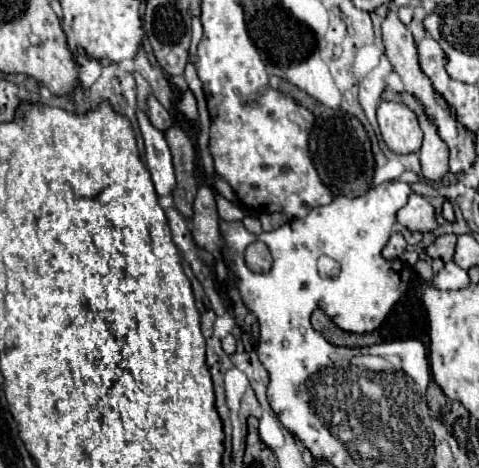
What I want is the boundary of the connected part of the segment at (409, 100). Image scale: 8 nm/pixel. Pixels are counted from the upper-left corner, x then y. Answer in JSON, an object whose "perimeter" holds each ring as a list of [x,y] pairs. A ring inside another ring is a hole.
{"perimeter":[[[385,88],[381,92],[381,100],[395,100],[395,102],[403,102],[407,104],[419,118],[421,130],[425,134],[423,138],[421,150],[419,150],[419,158],[421,158],[421,176],[427,180],[439,180],[441,176],[445,176],[449,172],[449,146],[441,140],[433,118],[425,112],[423,104],[407,92],[393,92],[391,88]]]}

